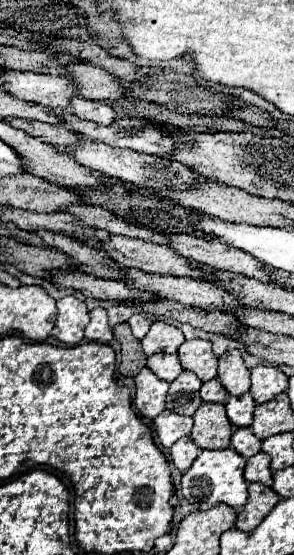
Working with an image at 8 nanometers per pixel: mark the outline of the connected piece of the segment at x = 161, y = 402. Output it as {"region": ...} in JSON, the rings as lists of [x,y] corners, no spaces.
{"region":[[[142,368],[134,378],[134,382],[136,382],[136,398],[134,398],[136,408],[140,410],[142,416],[150,420],[156,418],[166,408],[168,382],[160,380],[150,368]]]}

